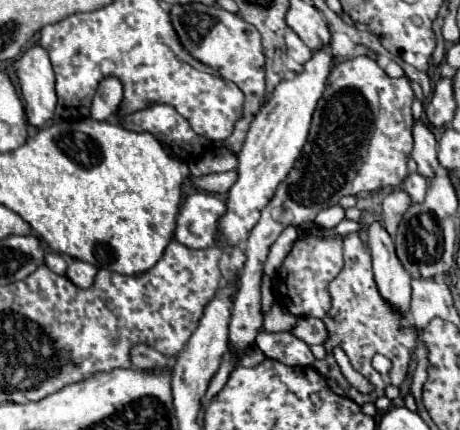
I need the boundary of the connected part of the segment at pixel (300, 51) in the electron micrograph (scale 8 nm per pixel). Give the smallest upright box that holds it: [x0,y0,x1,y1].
[286,29,312,65]

